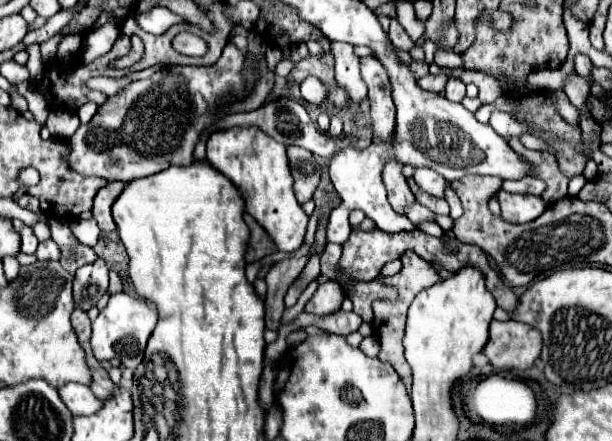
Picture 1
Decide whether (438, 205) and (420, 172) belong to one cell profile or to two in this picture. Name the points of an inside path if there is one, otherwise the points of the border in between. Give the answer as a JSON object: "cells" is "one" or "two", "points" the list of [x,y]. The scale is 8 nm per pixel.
{"cells":"two","points":[[413,177],[423,191],[426,191],[429,195],[444,198]]}

